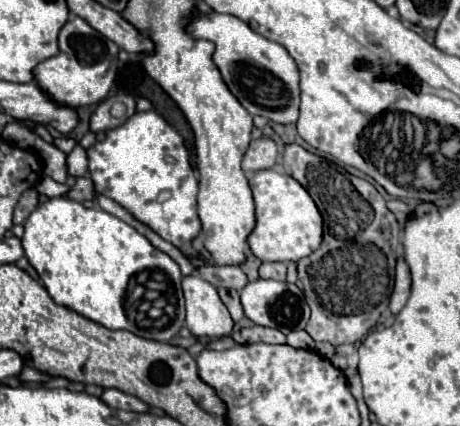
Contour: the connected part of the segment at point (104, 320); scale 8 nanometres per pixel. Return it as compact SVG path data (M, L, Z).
M49 198L31 212L23 222L23 228L25 234L21 244L25 256L37 270L53 302L67 306L109 330L129 330L141 338L157 342L169 342L179 334L183 322L163 322L163 318L131 320L129 312L123 308L127 284L131 276L141 270L163 270L175 284L177 292L183 280L177 262L169 254L157 250L133 226L101 208L85 208L71 198Z

